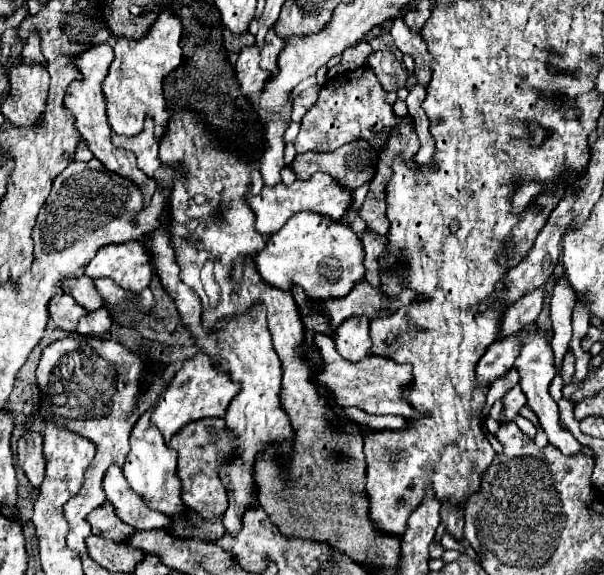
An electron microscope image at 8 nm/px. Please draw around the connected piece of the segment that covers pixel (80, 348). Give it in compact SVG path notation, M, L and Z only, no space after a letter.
M88 337L88 339L58 339L50 343L36 367L36 385L40 389L40 417L46 423L62 427L66 431L80 433L96 443L96 457L84 475L84 487L78 497L64 505L64 517L68 523L68 547L86 553L84 539L90 535L86 515L106 501L102 479L112 463L122 467L128 453L128 437L138 417L152 408L164 391L162 373L148 378L147 388L141 387L146 363L124 345L112 339Z

